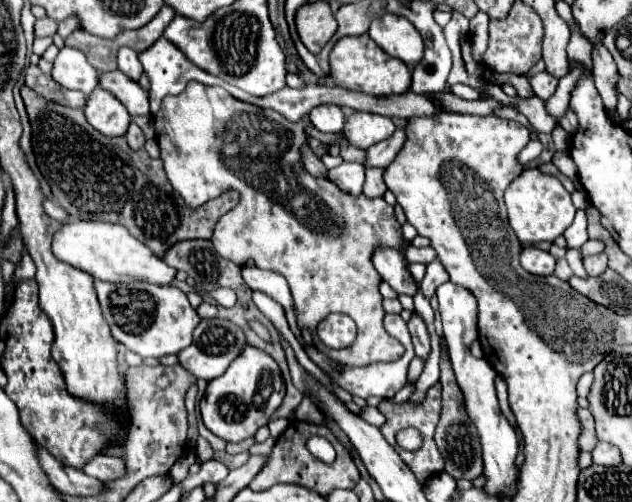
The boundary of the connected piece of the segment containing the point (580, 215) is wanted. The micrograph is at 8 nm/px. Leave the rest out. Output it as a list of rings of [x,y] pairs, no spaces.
[[[584,210],[576,212],[574,222],[566,228],[564,238],[568,242],[568,248],[580,248],[586,240],[588,240],[588,232],[586,232],[586,214]]]

